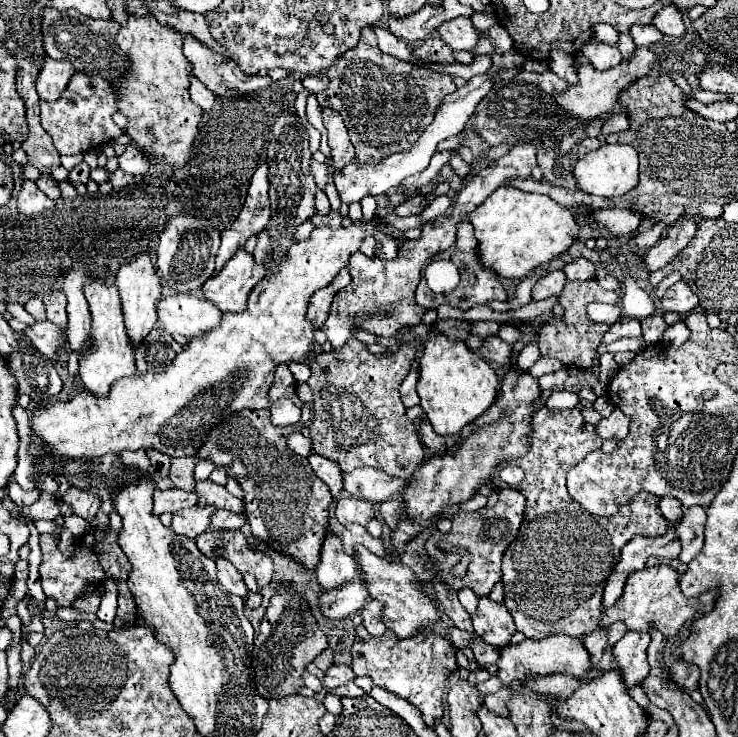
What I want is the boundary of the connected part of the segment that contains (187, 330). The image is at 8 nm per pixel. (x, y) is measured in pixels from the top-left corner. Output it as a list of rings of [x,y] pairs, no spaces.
[[[170,295],[156,303],[158,323],[168,335],[196,337],[220,325],[222,313],[208,299],[190,295]]]

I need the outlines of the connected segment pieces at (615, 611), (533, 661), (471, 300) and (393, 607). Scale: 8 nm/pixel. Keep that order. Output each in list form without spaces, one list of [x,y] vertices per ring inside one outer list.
[[[658,565],[628,575],[622,597],[612,607],[602,611],[600,627],[610,627],[612,623],[622,621],[628,631],[650,633],[650,629],[658,629],[666,639],[670,639],[680,631],[680,627],[688,619],[698,619],[704,613],[710,613],[714,609],[716,599],[718,591],[708,591],[702,597],[688,599],[678,587],[678,573],[668,565]]]
[[[550,635],[546,639],[534,641],[526,639],[520,645],[508,645],[500,651],[498,659],[498,679],[504,687],[510,687],[514,681],[526,681],[532,675],[552,675],[552,673],[568,673],[576,677],[584,677],[590,669],[590,655],[586,653],[580,639],[570,635]]]
[[[466,221],[458,223],[458,239],[456,239],[454,247],[440,251],[434,259],[448,259],[448,261],[456,263],[456,267],[460,271],[460,283],[450,293],[432,293],[432,291],[428,291],[426,281],[422,281],[416,289],[416,303],[420,307],[438,309],[440,305],[450,305],[450,307],[458,307],[458,309],[470,309],[470,307],[476,307],[476,305],[488,305],[490,301],[506,301],[506,291],[502,289],[500,279],[490,269],[484,269],[482,263],[478,261],[476,245],[478,243],[476,243],[476,237],[474,237],[474,227]]]
[[[358,545],[354,547],[354,561],[362,573],[362,579],[366,583],[366,591],[372,599],[380,601],[384,605],[382,609],[382,623],[392,629],[398,637],[406,639],[420,631],[422,625],[430,625],[438,619],[438,611],[430,597],[420,589],[420,585],[414,581],[414,573],[402,565],[402,563],[388,563],[386,559],[374,555],[366,547]]]

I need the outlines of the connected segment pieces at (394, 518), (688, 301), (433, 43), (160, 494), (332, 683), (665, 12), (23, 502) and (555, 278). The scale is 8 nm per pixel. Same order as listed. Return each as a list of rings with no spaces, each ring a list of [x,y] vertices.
[[[394,497],[394,499],[388,499],[388,501],[382,501],[380,503],[380,515],[384,519],[384,523],[394,529],[398,525],[398,519],[400,519],[400,507],[402,507],[402,497]]]
[[[678,281],[674,287],[670,287],[666,291],[664,299],[660,301],[660,307],[664,311],[674,311],[674,313],[686,315],[698,307],[698,297],[692,293],[692,289],[684,281]]]
[[[428,37],[422,45],[418,45],[414,49],[414,55],[426,65],[430,65],[430,63],[450,63],[450,53],[452,53],[452,49],[440,37]]]
[[[156,489],[154,491],[154,515],[162,515],[162,513],[166,513],[166,511],[170,511],[170,513],[174,513],[174,511],[178,511],[178,509],[184,509],[184,507],[192,507],[192,505],[196,505],[198,503],[198,499],[196,499],[196,495],[194,493],[186,493],[186,491],[182,491],[182,489],[168,489],[168,491],[160,491],[160,489]]]
[[[332,665],[330,671],[326,673],[326,677],[322,679],[324,689],[336,689],[340,685],[344,685],[346,681],[354,681],[356,675],[352,671],[350,665]]]
[[[674,5],[662,7],[662,9],[656,13],[656,17],[652,19],[652,25],[654,25],[658,31],[662,31],[664,35],[674,37],[674,39],[678,39],[678,37],[682,37],[682,35],[686,33],[686,27],[684,27],[684,21],[682,21],[682,13],[680,13],[680,9],[674,7]]]
[[[10,481],[10,485],[8,485],[8,495],[10,495],[10,499],[18,505],[18,507],[26,507],[26,505],[32,505],[38,497],[40,497],[40,493],[34,489],[34,491],[24,491],[16,481]]]
[[[552,271],[536,281],[532,287],[532,301],[542,301],[552,295],[560,295],[566,285],[566,275],[562,271]]]

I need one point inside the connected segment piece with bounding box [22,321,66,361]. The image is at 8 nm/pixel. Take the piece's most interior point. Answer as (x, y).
(44, 336)

